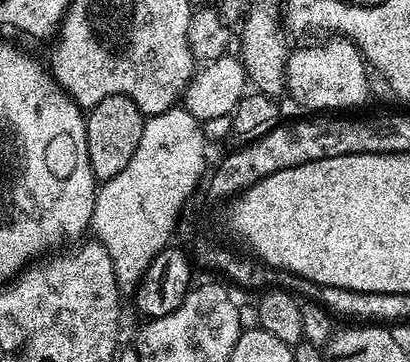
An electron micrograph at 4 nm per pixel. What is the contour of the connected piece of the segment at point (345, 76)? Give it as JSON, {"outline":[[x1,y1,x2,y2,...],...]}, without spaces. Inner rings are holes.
{"outline":[[339,38,327,47,302,47,286,56,285,90,310,113,338,113,341,107,362,107,370,99,366,84,368,63,349,39]]}

